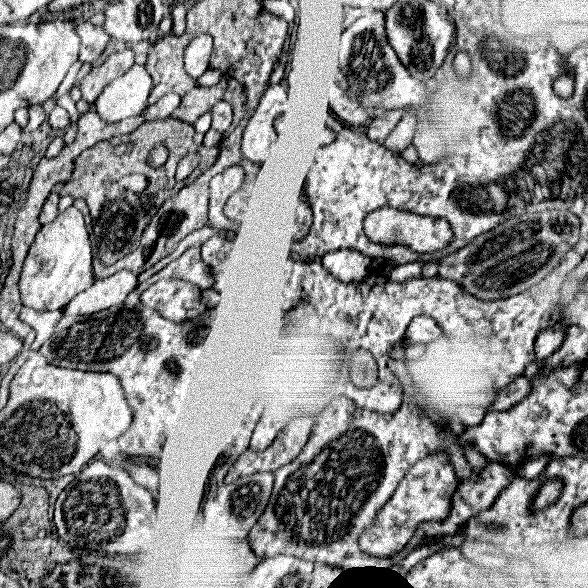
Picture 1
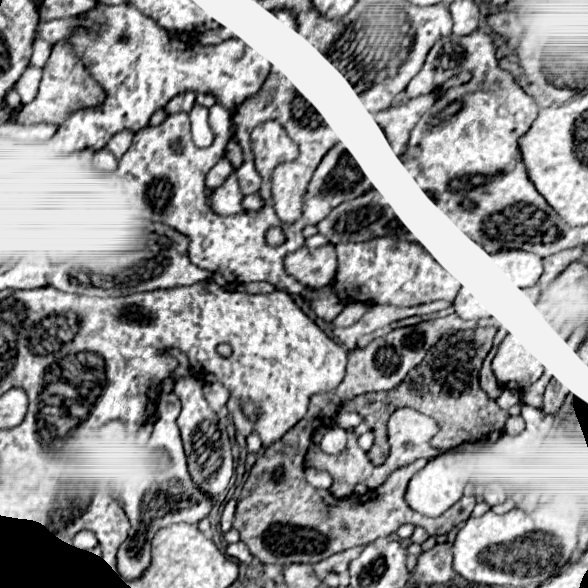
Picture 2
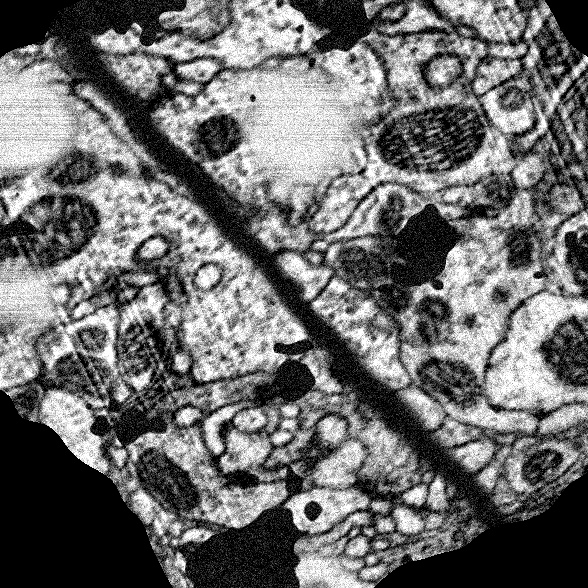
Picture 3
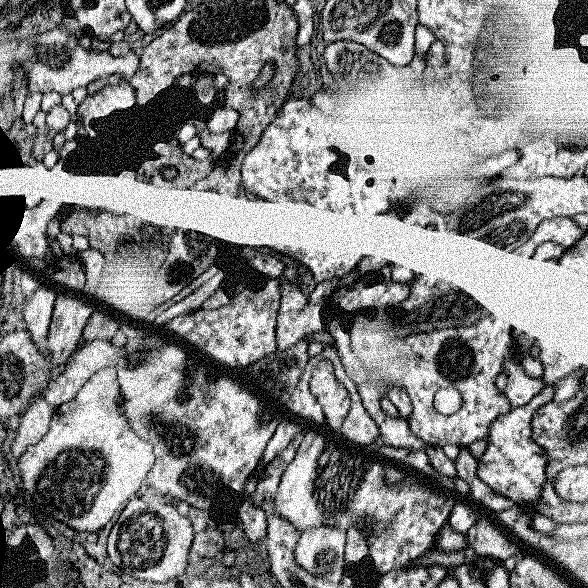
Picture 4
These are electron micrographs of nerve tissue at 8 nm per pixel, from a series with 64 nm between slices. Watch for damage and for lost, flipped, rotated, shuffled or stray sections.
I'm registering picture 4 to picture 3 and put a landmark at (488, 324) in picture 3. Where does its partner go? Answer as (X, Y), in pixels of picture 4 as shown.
(163, 414)

